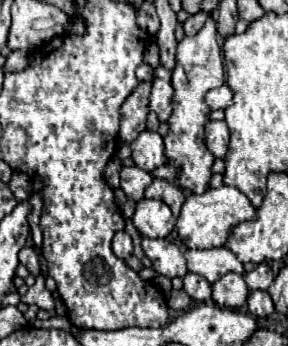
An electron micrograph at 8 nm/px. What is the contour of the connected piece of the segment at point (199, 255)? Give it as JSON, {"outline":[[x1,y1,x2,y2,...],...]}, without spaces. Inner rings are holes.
{"outline":[[212,248,212,250,188,250,186,252,188,270,204,276,210,284,214,284,220,276,228,272,244,274,244,264,228,250,228,248]]}

